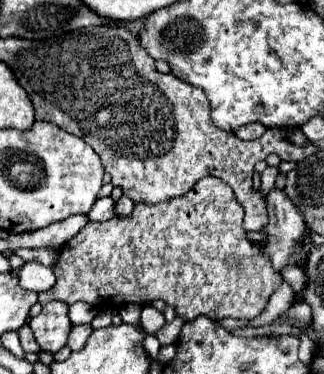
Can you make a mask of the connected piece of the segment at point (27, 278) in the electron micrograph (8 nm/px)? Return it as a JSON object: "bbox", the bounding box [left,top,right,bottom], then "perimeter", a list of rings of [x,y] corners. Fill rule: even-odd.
{"bbox":[20,262,56,292],"perimeter":[[[28,262],[20,268],[20,286],[26,290],[34,290],[34,292],[44,292],[50,290],[56,284],[56,276],[52,268],[42,266],[40,262]]]}

